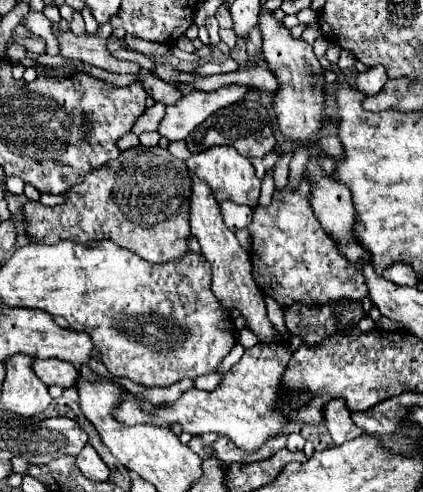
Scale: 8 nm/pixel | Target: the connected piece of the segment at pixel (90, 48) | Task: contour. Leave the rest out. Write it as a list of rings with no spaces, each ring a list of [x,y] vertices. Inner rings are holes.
[[[53,24],[53,29],[59,34],[59,40],[61,40],[61,54],[67,58],[77,58],[97,68],[105,68],[109,72],[119,72],[119,74],[139,74],[141,70],[137,62],[117,58],[107,50],[107,36],[111,34],[109,24],[105,24],[105,28],[99,26],[95,36],[89,33],[82,37],[75,36],[71,30],[62,31],[57,24]]]

